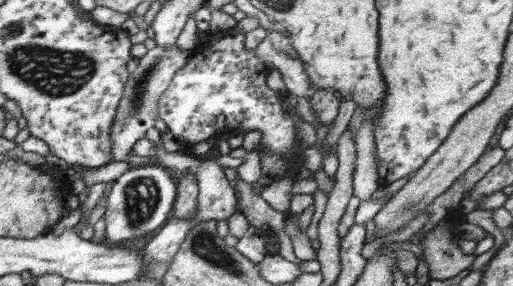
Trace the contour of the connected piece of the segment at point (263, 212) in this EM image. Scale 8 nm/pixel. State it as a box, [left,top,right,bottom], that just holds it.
[237,179,302,264]

